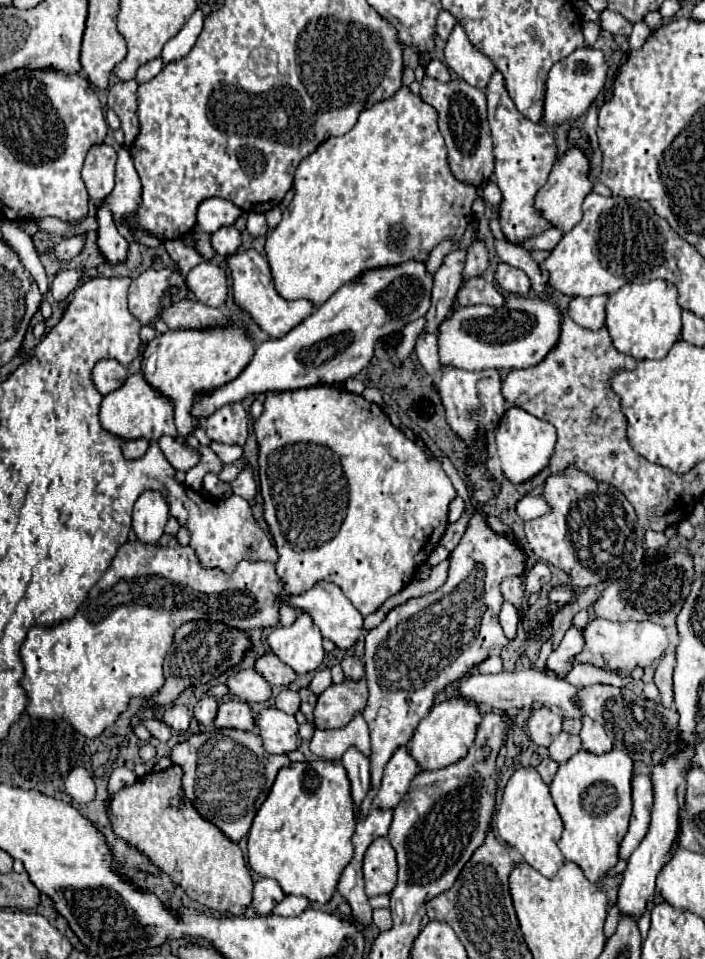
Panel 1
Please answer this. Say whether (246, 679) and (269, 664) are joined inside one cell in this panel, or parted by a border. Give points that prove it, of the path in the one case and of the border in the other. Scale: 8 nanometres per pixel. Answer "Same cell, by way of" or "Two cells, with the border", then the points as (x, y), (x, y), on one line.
Two cells, with the border (254, 669), (272, 686)

